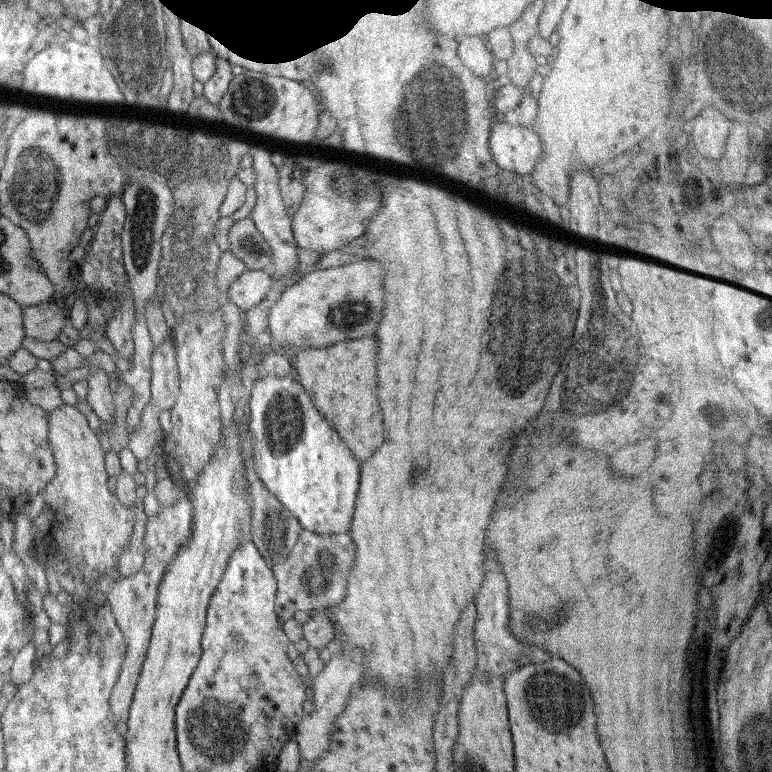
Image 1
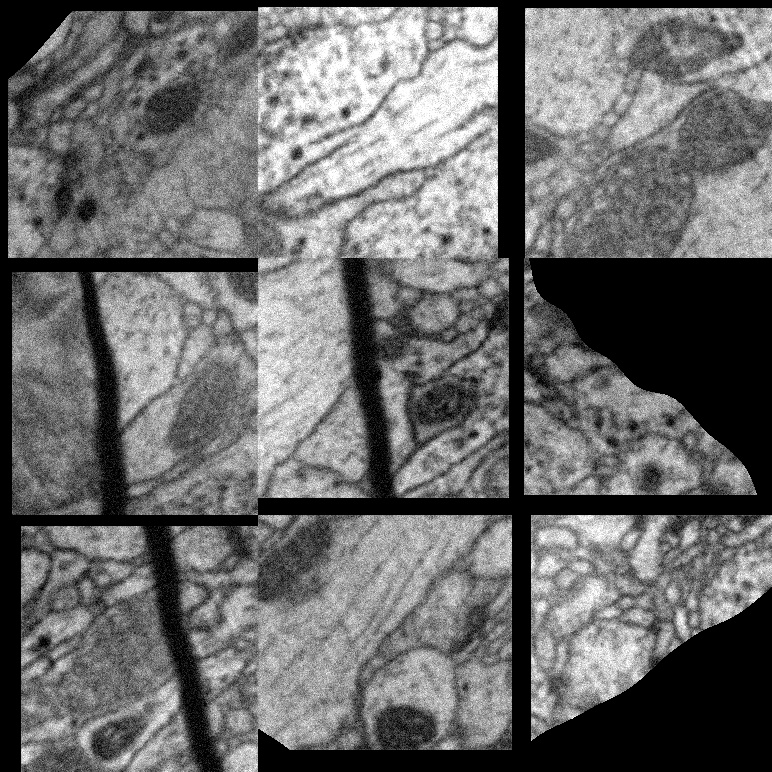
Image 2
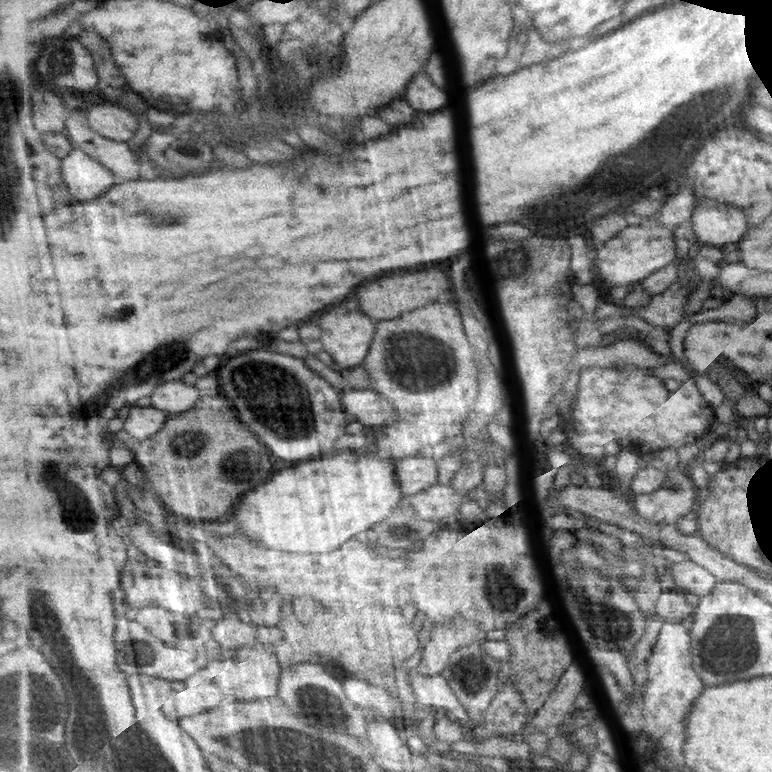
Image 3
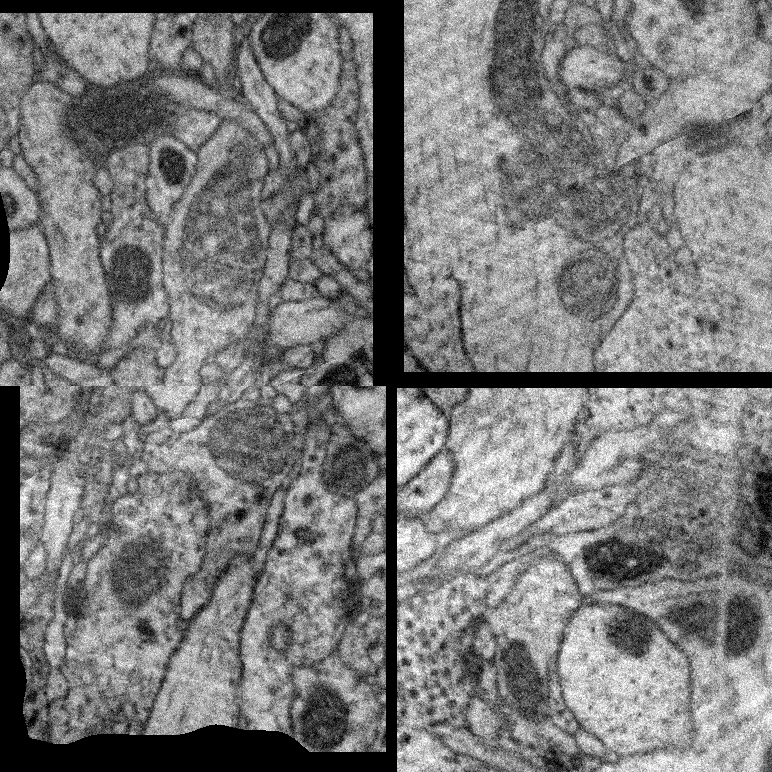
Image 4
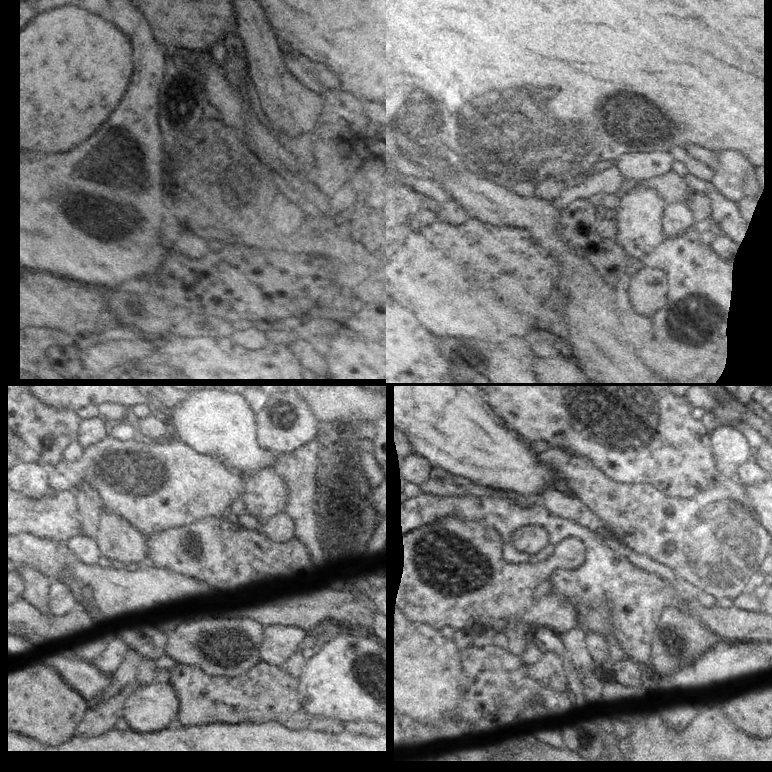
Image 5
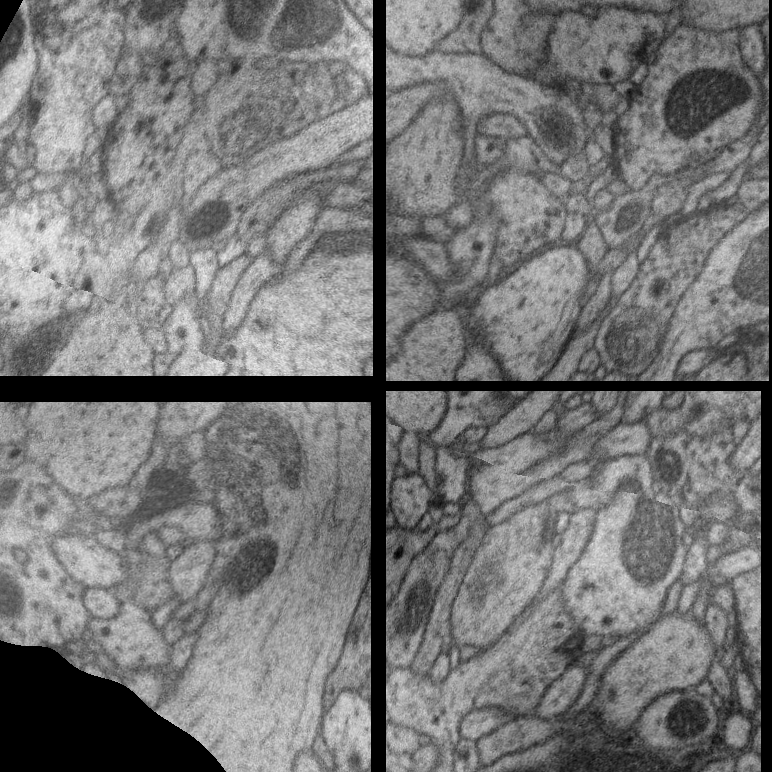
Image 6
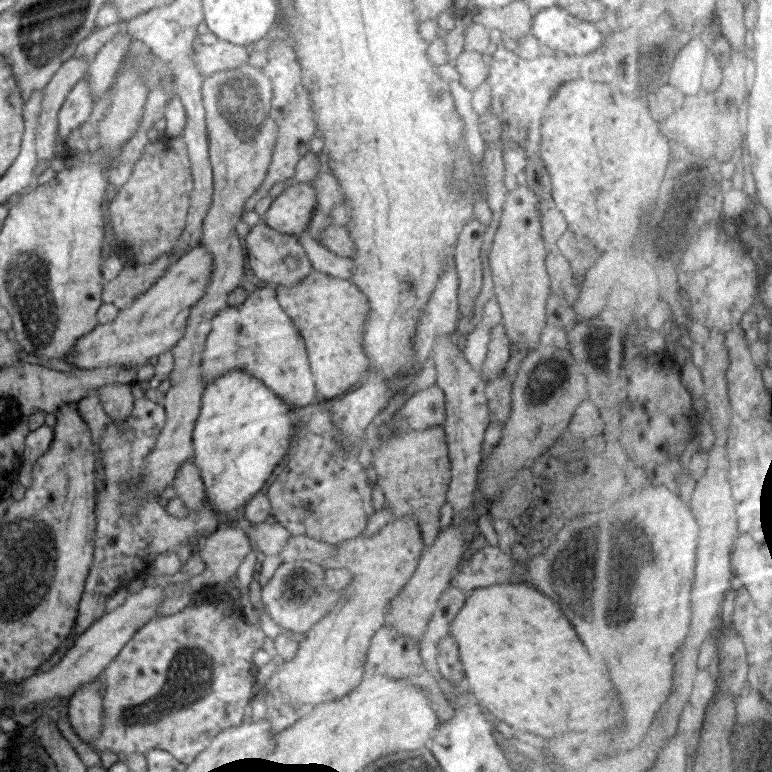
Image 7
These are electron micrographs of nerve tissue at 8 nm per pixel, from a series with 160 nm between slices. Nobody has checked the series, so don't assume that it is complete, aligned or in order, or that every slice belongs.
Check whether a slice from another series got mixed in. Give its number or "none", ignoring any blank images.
3

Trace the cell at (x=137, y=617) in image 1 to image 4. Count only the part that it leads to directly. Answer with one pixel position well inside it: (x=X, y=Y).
(x=238, y=457)

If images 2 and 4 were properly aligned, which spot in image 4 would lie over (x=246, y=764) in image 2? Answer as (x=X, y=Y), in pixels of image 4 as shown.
(x=22, y=299)

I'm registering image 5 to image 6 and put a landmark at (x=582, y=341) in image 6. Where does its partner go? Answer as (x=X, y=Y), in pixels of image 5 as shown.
(x=736, y=612)

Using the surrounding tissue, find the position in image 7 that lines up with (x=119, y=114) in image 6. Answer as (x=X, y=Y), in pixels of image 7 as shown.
(x=694, y=430)

